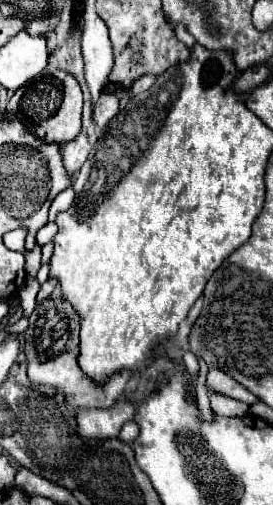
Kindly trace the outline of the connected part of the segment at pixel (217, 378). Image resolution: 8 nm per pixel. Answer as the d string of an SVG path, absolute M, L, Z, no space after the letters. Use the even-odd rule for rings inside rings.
M209 368L209 374L207 374L207 386L215 392L221 392L225 396L231 396L235 400L241 400L245 404L255 404L257 398L243 386L239 386L235 380L231 380L231 376L227 376L223 370L219 368Z

